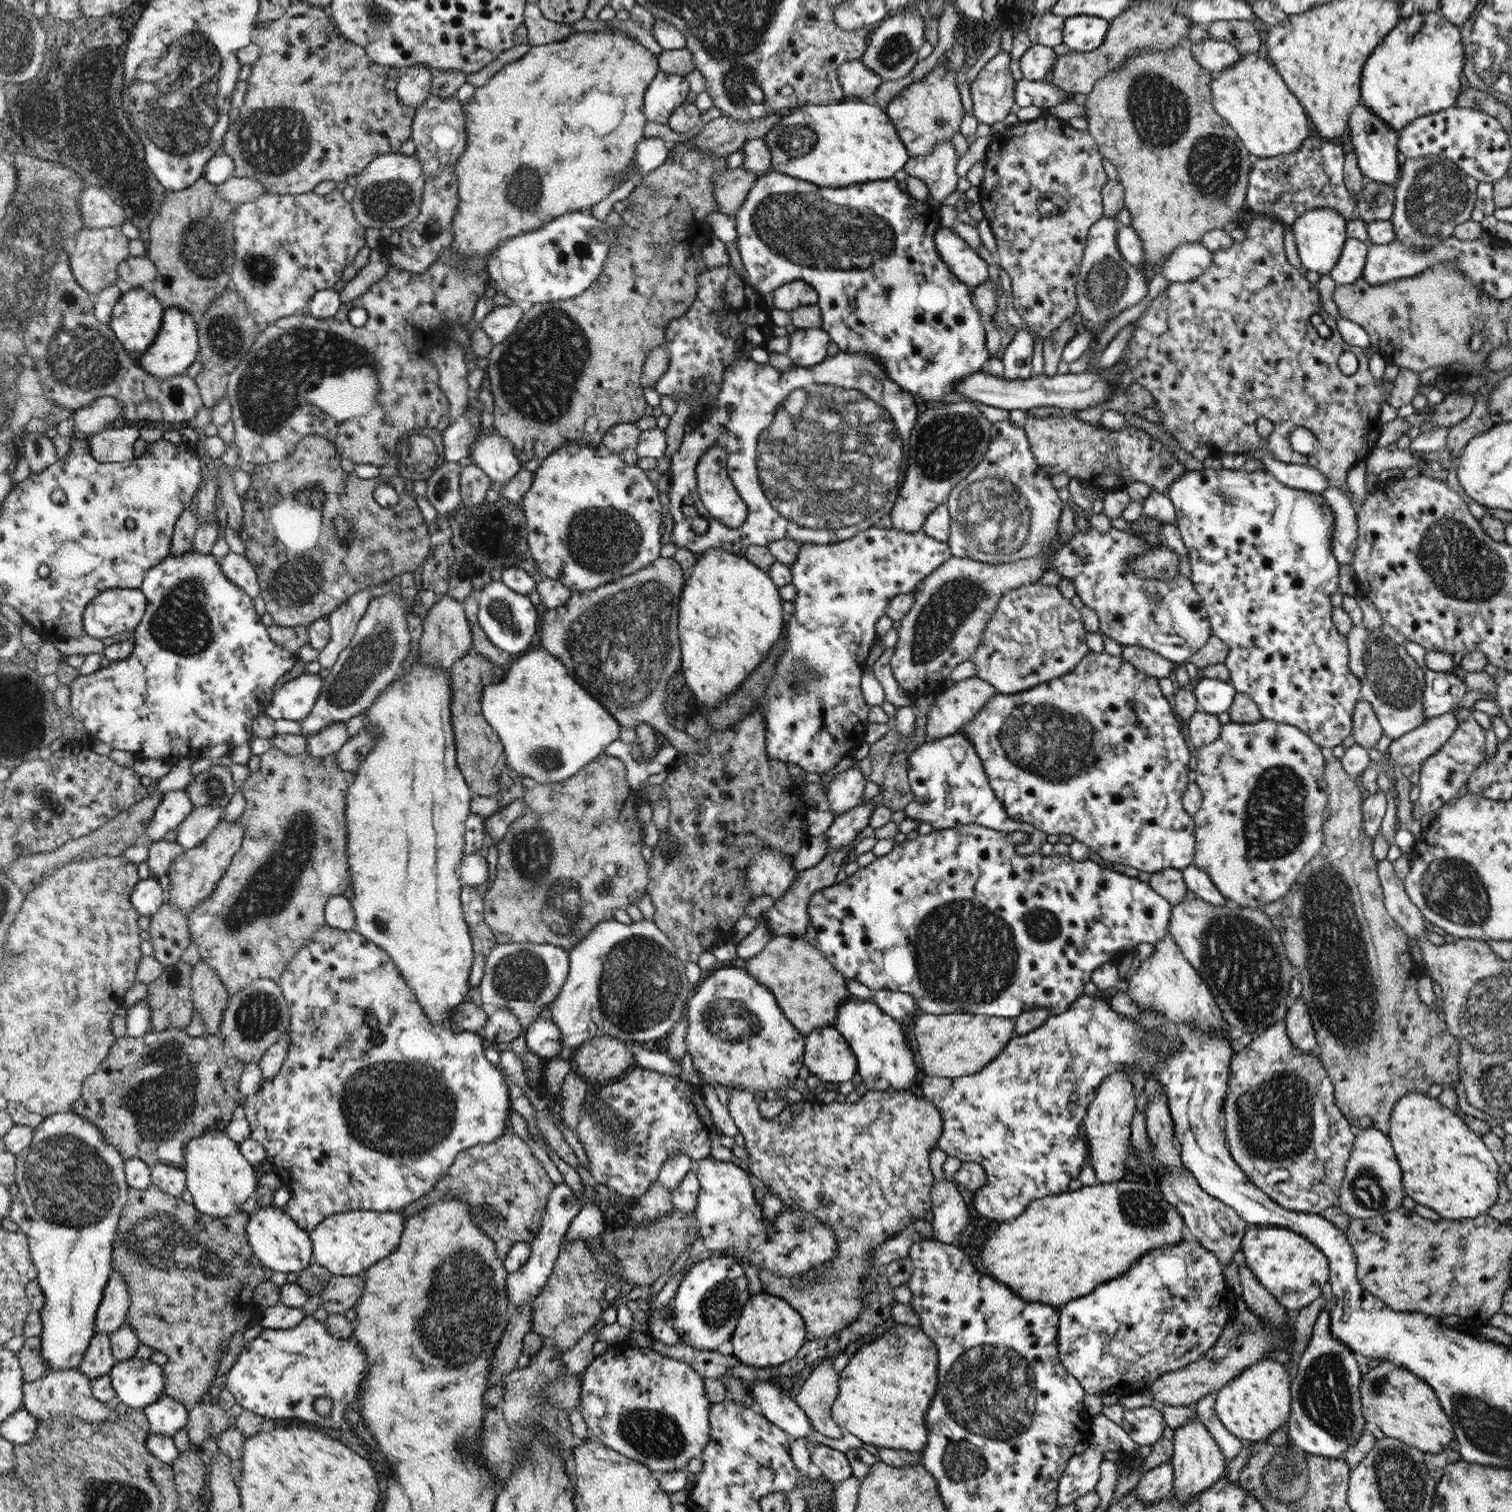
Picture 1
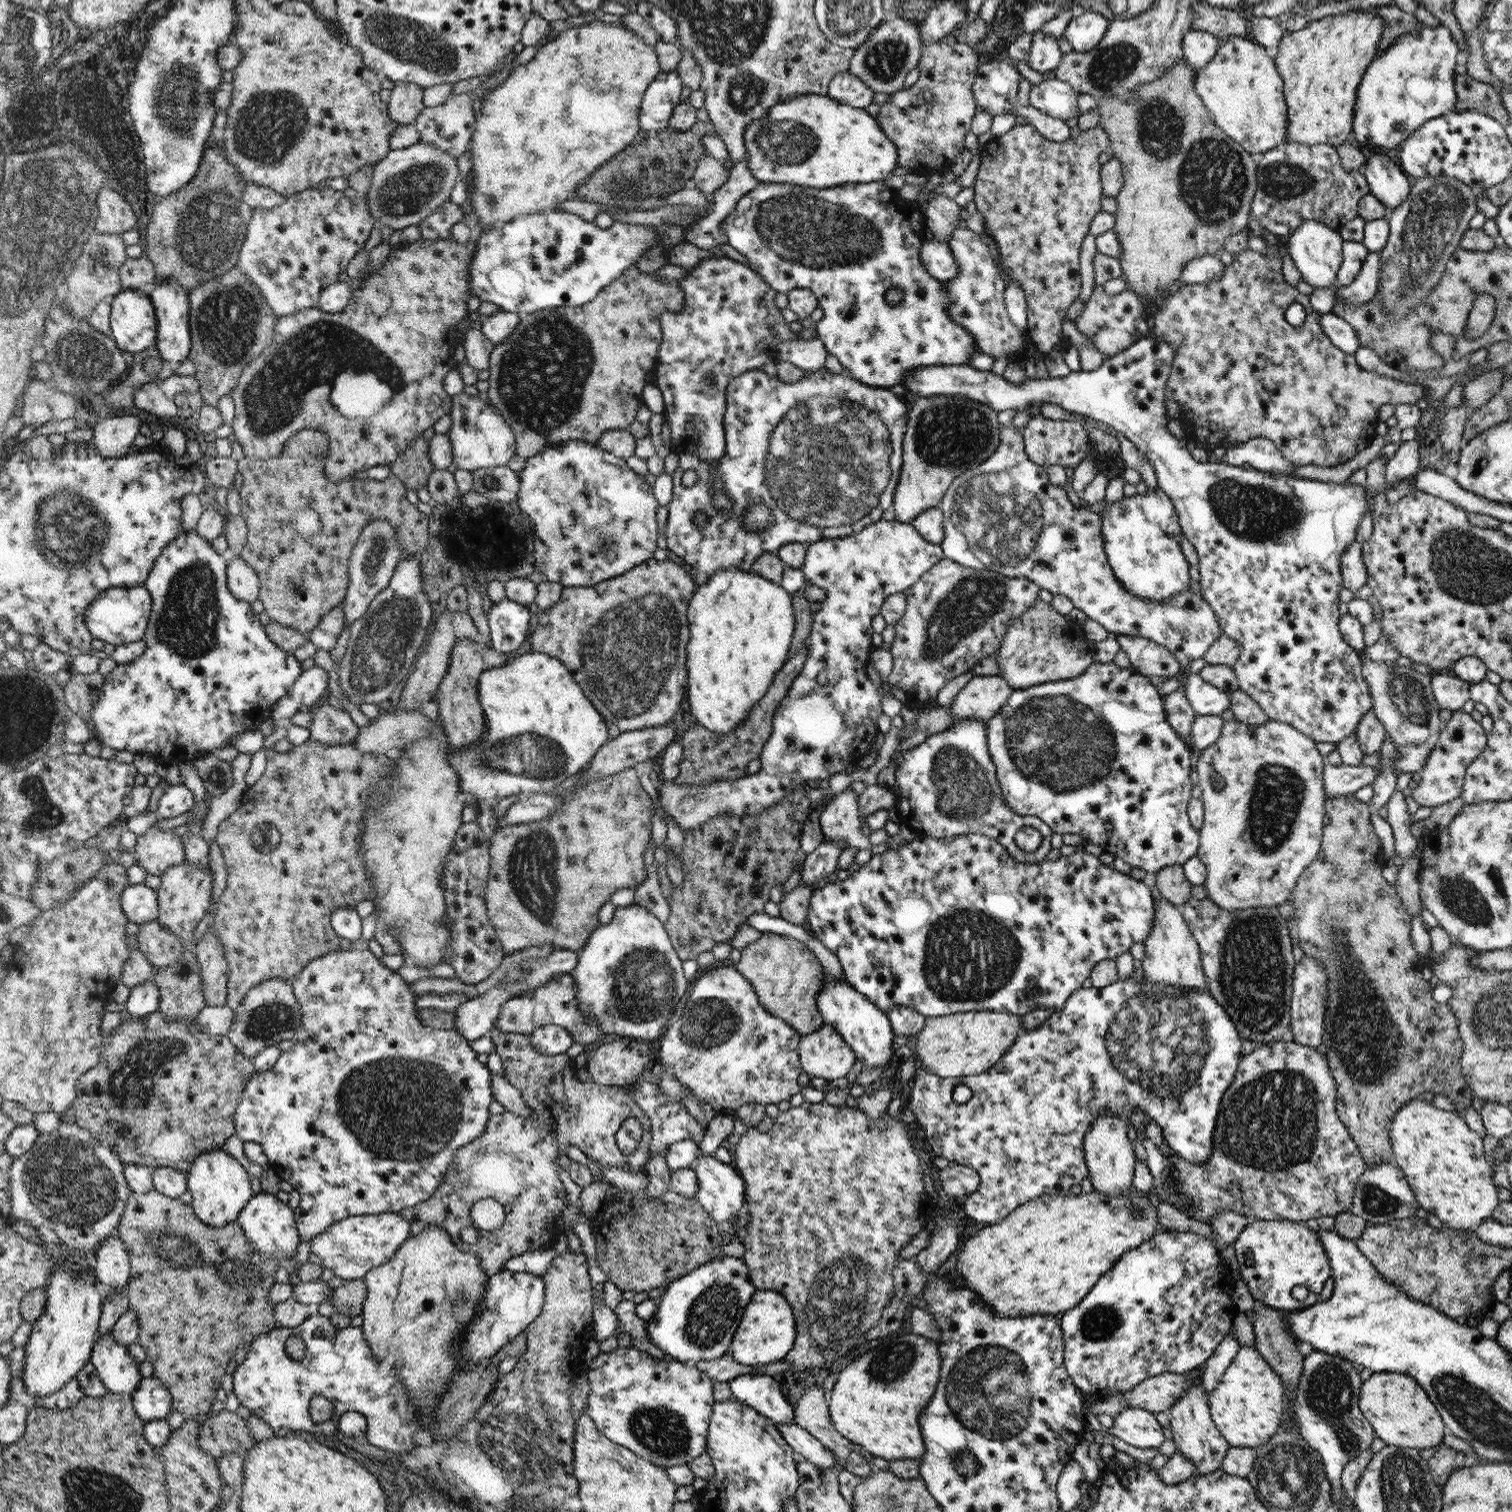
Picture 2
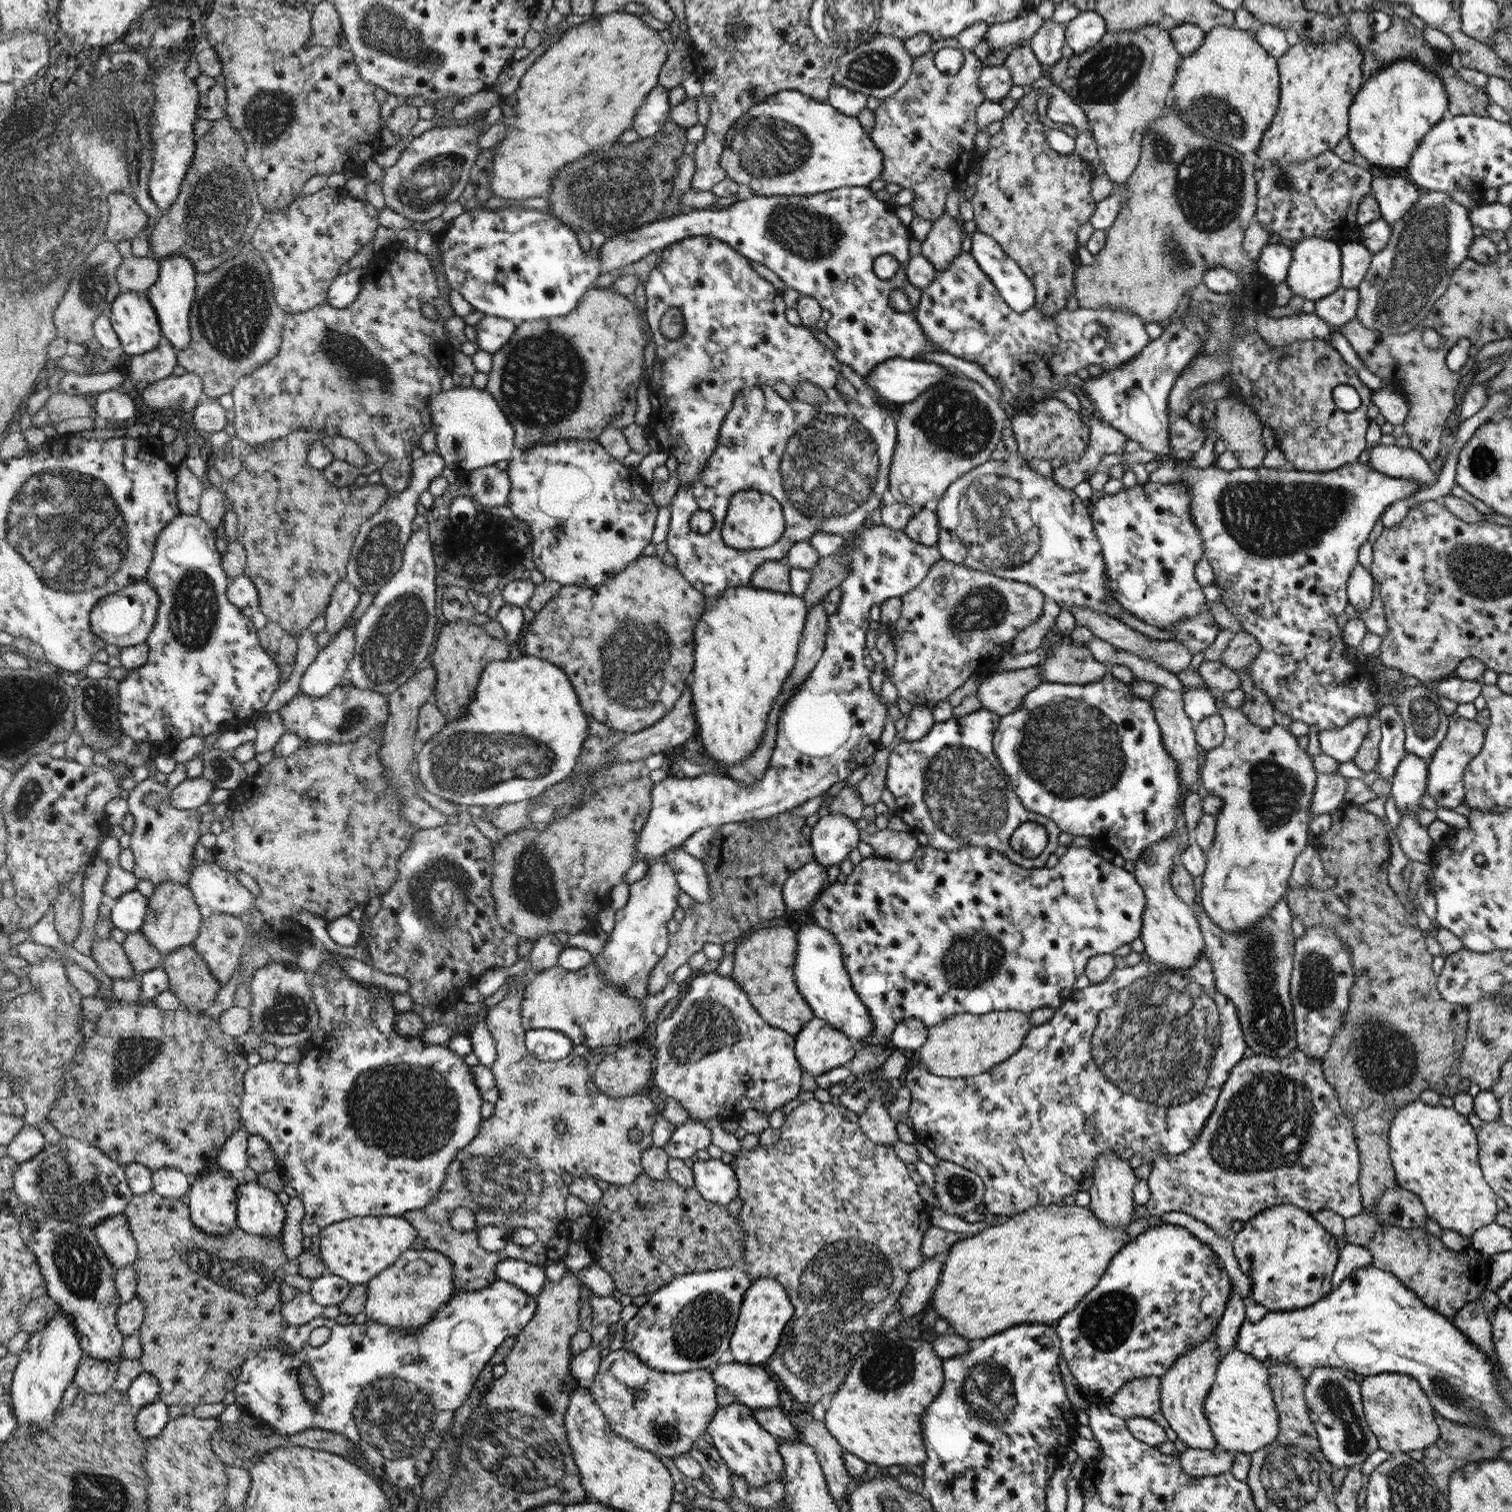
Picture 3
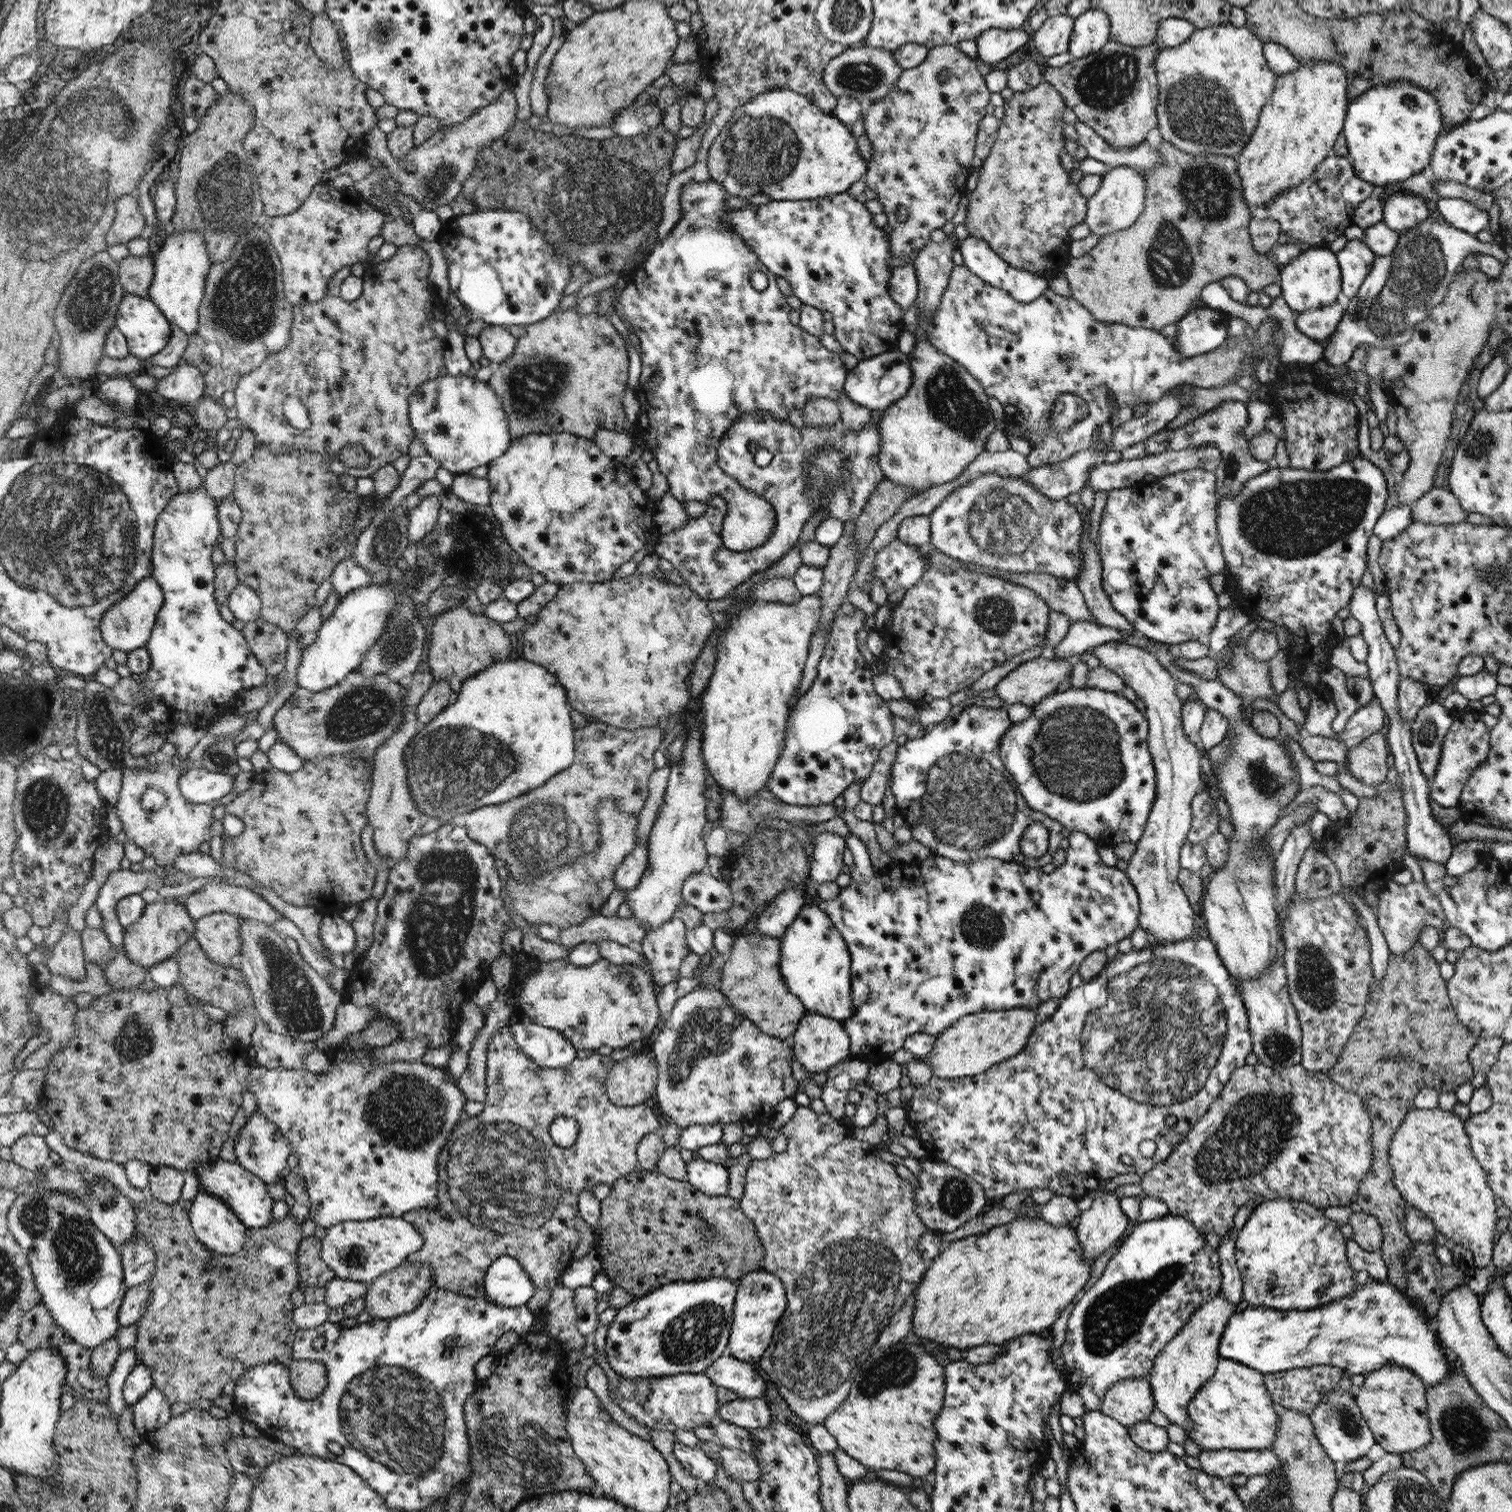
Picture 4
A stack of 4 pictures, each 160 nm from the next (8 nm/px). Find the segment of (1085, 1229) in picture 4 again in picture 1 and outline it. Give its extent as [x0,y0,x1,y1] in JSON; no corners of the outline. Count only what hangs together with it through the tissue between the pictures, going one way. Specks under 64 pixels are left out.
[1084,1068,1136,1183]

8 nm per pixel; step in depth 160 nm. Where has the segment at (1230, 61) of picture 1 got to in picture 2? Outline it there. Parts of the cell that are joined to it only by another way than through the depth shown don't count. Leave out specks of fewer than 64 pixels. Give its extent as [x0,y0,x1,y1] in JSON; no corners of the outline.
[1183,30,1220,69]

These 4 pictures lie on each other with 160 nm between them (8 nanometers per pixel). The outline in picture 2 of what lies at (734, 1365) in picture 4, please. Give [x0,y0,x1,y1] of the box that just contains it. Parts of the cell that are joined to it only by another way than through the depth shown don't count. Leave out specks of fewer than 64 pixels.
[729,1372,795,1425]

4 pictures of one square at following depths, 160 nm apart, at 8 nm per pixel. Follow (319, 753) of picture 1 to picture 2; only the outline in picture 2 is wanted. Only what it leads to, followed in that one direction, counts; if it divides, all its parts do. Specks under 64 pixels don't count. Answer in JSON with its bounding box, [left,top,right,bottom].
[302,700,360,745]

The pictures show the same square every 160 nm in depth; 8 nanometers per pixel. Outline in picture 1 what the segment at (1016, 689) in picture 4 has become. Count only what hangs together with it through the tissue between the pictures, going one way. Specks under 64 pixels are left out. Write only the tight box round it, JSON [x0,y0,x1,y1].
[926,676,998,739]

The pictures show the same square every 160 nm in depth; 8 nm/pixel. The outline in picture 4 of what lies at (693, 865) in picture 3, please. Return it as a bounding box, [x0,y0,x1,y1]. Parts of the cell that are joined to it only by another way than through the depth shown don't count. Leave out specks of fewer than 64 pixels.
[683,872,733,914]

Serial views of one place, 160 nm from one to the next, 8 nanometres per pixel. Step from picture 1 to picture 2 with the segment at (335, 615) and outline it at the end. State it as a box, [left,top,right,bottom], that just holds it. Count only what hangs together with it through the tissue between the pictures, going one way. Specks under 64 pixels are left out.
[342,520,403,626]

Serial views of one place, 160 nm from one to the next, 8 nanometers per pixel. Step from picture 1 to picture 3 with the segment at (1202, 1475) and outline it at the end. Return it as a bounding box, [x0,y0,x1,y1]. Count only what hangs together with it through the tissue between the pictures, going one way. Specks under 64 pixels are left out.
[1161,1332,1218,1450]

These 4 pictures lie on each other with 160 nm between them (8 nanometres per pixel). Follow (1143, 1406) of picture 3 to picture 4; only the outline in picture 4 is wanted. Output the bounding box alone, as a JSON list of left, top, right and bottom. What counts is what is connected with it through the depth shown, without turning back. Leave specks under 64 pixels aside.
[1099,1377,1154,1428]

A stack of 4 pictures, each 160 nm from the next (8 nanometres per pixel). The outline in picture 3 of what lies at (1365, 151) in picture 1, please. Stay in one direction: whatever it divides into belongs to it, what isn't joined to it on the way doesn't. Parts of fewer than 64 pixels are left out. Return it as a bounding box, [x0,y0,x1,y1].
[1372,175,1419,225]

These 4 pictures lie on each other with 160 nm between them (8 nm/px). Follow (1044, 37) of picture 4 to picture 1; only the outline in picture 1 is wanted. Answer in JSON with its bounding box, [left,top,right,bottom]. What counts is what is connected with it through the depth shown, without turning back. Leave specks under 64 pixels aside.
[1019,45,1057,82]

